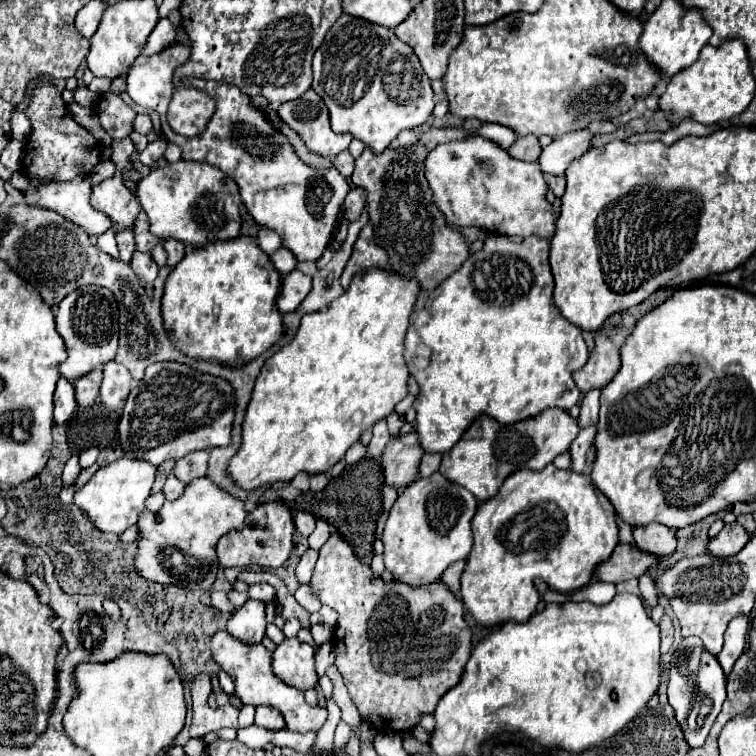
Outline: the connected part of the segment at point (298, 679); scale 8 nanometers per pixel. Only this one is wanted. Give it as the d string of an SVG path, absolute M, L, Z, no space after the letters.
M298 637L284 639L272 653L272 671L298 691L314 689L318 681L314 671L314 647Z

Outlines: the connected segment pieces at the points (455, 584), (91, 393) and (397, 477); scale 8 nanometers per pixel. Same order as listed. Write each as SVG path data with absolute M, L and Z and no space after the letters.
M456 561L456 563L452 563L452 565L448 567L448 571L442 575L444 585L456 595L456 599L460 599L460 575L462 575L462 571L464 571L464 565L466 565L466 561Z
M94 369L92 373L80 377L74 381L74 391L76 391L76 401L80 407L88 409L94 405L98 391L100 391L100 381L102 381L102 369Z
M414 431L408 435L392 437L380 459L386 485L404 489L408 483L414 483L418 479L420 457L424 457L424 451L418 445L418 435Z

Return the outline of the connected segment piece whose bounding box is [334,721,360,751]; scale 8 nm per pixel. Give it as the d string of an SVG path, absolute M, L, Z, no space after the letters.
M340 721L338 723L338 727L336 727L336 737L334 737L334 745L336 745L336 749L344 749L346 747L346 743L350 741L350 737L360 737L360 727L350 727L350 725L346 725L344 721Z

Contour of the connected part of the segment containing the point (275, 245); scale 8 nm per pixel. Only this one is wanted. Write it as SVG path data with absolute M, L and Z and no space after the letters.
M260 229L260 231L258 231L258 243L260 243L260 249L262 249L264 253L268 253L268 255L282 247L280 237L278 237L276 233L272 233L270 229Z

